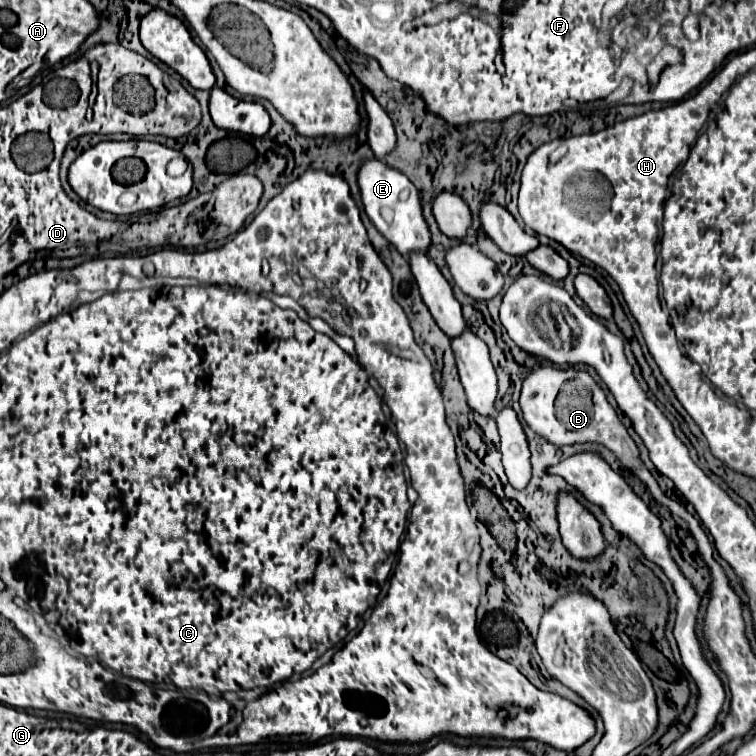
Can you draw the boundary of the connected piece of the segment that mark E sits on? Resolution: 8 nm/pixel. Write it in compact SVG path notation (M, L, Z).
M373 157L373 159L363 159L359 173L357 173L357 183L361 189L361 201L367 217L373 221L377 231L397 247L401 255L407 255L411 251L427 251L431 243L431 233L427 229L427 223L421 213L421 199L419 191L415 185L403 175L399 169L387 165L385 161Z

